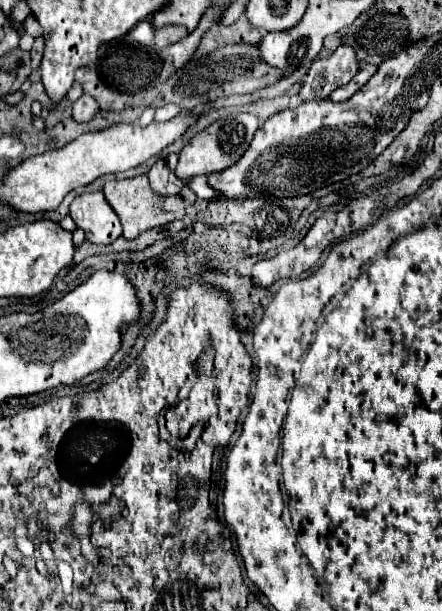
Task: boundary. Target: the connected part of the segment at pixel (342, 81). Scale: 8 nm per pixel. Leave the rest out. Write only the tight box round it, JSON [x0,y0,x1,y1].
[300,45,360,101]

